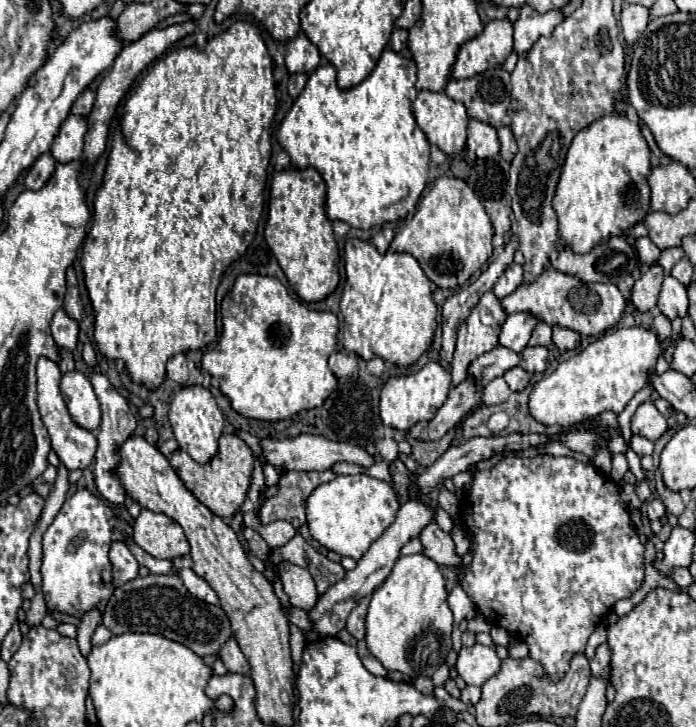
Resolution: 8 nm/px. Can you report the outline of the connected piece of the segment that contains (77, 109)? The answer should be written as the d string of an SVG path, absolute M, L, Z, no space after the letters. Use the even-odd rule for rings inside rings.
M85 90L73 104L71 108L71 114L73 116L87 116L91 112L91 106L93 106L93 100L95 100L95 94L91 90Z

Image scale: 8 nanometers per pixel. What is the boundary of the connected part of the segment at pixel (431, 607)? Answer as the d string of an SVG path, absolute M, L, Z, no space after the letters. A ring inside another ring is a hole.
M415 554L415 556L401 556L389 578L371 594L371 604L367 610L367 618L365 618L365 642L369 652L387 668L387 670L397 670L409 676L431 676L447 658L447 650L451 650L451 630L453 630L453 614L451 608L447 604L447 588L445 588L445 580L439 572L439 566L423 556L423 554ZM419 640L425 640L425 648L419 646ZM415 654L425 654L425 660L421 656L421 668L417 666L417 658L411 658Z

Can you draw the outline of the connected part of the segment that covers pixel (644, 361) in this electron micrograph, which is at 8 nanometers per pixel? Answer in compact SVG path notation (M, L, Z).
M613 328L583 352L561 362L553 374L541 378L529 396L529 412L541 424L561 428L569 428L569 424L597 416L603 410L619 414L645 388L661 354L661 340L651 328Z

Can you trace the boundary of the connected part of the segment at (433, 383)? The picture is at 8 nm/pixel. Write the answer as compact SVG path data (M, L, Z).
M429 362L419 372L413 372L413 374L391 376L381 390L379 416L383 424L405 432L421 420L431 420L441 408L441 404L447 400L449 384L451 384L451 374L439 362Z

